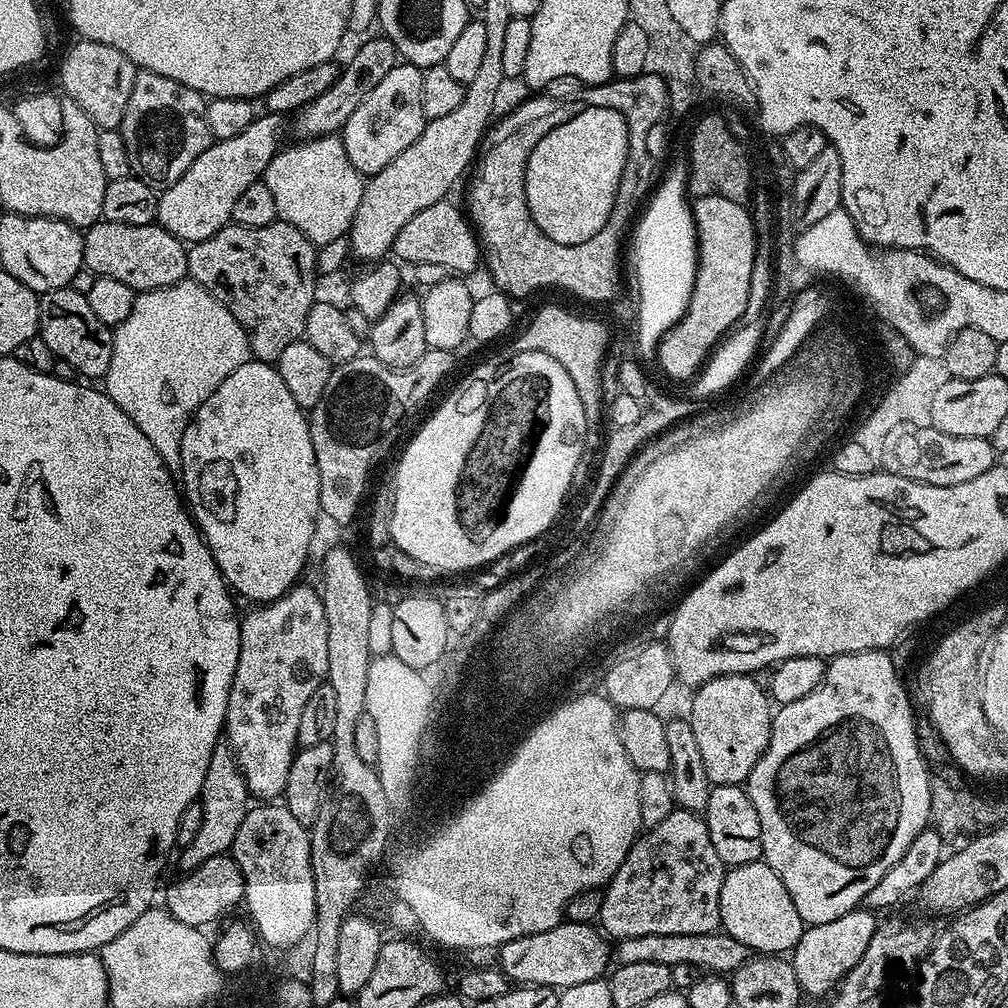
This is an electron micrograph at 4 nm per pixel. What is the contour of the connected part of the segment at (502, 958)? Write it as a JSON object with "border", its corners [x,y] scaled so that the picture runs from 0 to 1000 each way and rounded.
{"border":[[[560,913],[548,918],[546,923],[522,928],[518,932],[508,932],[497,938],[493,955],[496,963],[502,965],[509,975],[559,982],[573,978],[574,975],[596,971],[604,963],[607,938],[603,936],[604,932],[588,916]]]}

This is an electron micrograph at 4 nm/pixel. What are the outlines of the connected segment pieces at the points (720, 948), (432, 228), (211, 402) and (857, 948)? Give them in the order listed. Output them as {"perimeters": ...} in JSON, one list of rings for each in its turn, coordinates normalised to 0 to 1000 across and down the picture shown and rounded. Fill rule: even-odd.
{"perimeters":[[[[717,923],[704,927],[637,927],[637,931],[614,934],[609,948],[615,956],[657,954],[657,958],[666,961],[674,956],[684,956],[702,966],[727,966],[743,951],[744,941]]],[[[441,196],[431,200],[431,204],[423,204],[395,231],[389,250],[392,257],[397,260],[406,258],[406,263],[417,261],[430,261],[444,266],[445,271],[460,272],[456,270],[468,270],[472,261],[478,255],[478,245],[465,215],[460,214],[447,202],[447,197]],[[394,254],[394,255],[393,255]]],[[[248,355],[196,407],[190,412],[190,418],[185,423],[185,431],[181,431],[181,462],[179,463],[181,476],[181,488],[185,493],[186,503],[188,511],[194,517],[194,523],[198,525],[198,530],[202,537],[206,539],[206,544],[210,552],[214,555],[214,561],[218,563],[218,567],[225,575],[227,584],[231,588],[243,591],[250,597],[265,597],[275,595],[277,591],[282,591],[286,584],[295,578],[298,566],[302,563],[302,559],[306,556],[306,547],[310,544],[310,535],[313,532],[313,515],[318,515],[317,506],[317,467],[315,458],[312,454],[312,438],[308,438],[308,423],[303,406],[292,399],[292,394],[288,392],[288,387],[284,387],[284,379],[276,371],[276,367],[269,361],[253,355]]],[[[850,899],[835,907],[835,911],[827,911],[827,915],[799,920],[796,931],[792,931],[784,945],[788,966],[799,989],[820,989],[832,980],[839,965],[855,954],[855,946],[859,946],[859,938],[863,938],[863,931],[867,931],[871,920],[869,909],[868,904]]]]}

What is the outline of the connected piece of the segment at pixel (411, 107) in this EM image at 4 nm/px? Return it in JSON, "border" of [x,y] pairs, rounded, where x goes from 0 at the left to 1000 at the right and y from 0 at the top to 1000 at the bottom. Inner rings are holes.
{"border":[[[394,62],[391,69],[387,69],[387,73],[383,73],[383,77],[379,77],[379,81],[367,89],[367,97],[363,97],[363,101],[359,101],[359,105],[347,113],[339,128],[339,138],[347,165],[351,165],[358,175],[367,177],[383,169],[383,165],[387,165],[387,161],[391,161],[391,157],[395,157],[395,153],[399,153],[399,149],[403,149],[403,145],[407,145],[411,137],[419,133],[423,122],[419,109],[420,76],[418,68]]]}

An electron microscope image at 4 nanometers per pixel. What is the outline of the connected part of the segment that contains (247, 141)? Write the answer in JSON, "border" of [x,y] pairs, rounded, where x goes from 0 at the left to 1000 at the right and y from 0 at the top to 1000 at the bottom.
{"border":[[[266,111],[255,114],[254,119],[248,121],[248,125],[240,129],[240,133],[236,133],[236,137],[224,137],[211,141],[207,147],[200,149],[200,153],[196,153],[196,157],[192,157],[188,169],[185,169],[185,173],[181,173],[177,181],[166,184],[158,191],[155,199],[154,221],[164,226],[169,232],[173,232],[173,236],[182,238],[187,244],[200,240],[216,228],[225,226],[230,217],[232,200],[236,200],[244,185],[261,176],[262,170],[268,165],[268,161],[279,146],[278,134],[281,131],[284,131],[283,116],[276,111]]]}

